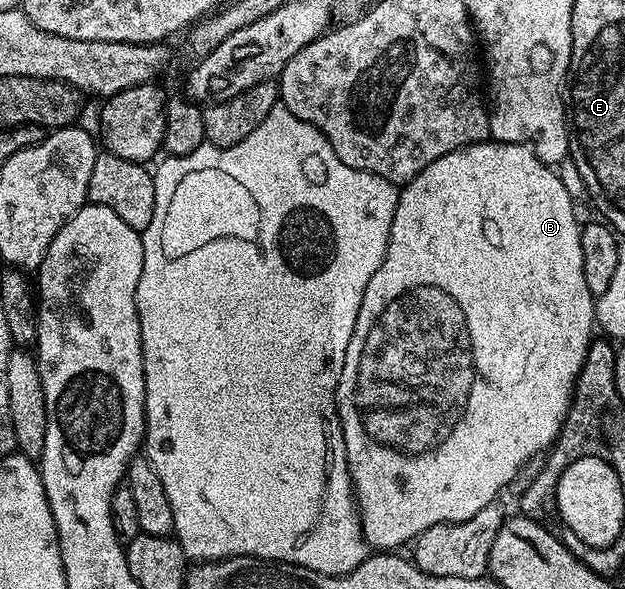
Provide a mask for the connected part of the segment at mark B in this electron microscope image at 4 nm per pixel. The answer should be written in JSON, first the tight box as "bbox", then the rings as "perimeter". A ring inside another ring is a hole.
{"bbox":[337,139,595,551],"perimeter":[[[492,139],[435,159],[435,163],[423,167],[423,171],[415,175],[415,179],[406,181],[400,190],[385,258],[379,271],[371,275],[367,291],[363,291],[355,331],[351,343],[347,343],[343,375],[339,375],[337,384],[337,417],[341,420],[349,480],[353,483],[361,536],[366,546],[377,551],[397,551],[402,548],[400,545],[416,542],[421,533],[431,527],[454,525],[479,515],[479,511],[494,504],[493,500],[516,479],[517,472],[536,453],[544,454],[557,440],[569,404],[573,402],[577,376],[595,337],[595,298],[587,287],[587,279],[583,279],[581,225],[573,208],[574,199],[567,195],[560,176],[538,159],[532,147]]]}

